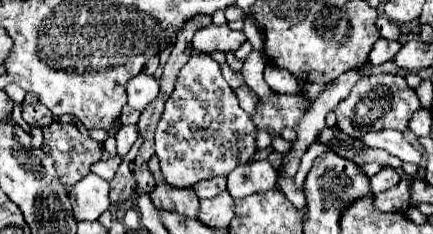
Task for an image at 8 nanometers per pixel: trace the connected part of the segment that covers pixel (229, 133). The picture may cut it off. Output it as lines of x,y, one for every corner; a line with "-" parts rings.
193,54
193,58
181,68
175,90
165,102
163,116
155,130
155,154
161,162
161,172
167,184
175,188
193,188
195,182
227,176
239,164
251,162
257,152
257,126
253,124
251,116
239,106
233,88
221,76
219,64
207,54

